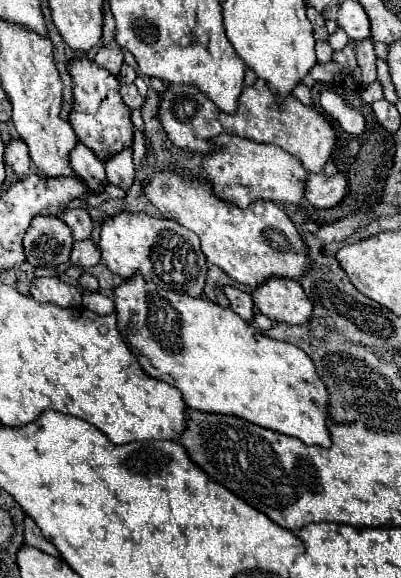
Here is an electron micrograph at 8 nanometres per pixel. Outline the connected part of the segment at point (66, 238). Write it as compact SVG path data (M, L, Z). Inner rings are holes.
M36 216L24 236L26 262L32 266L68 264L72 250L72 232L58 216Z

